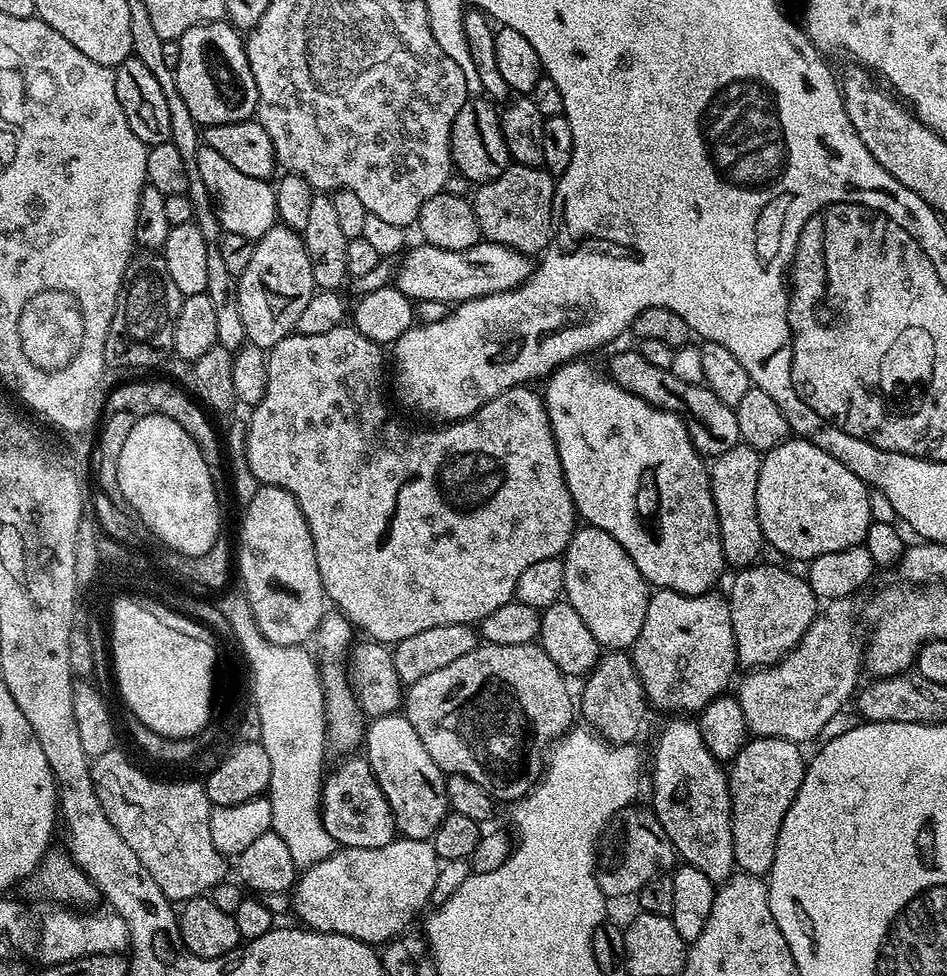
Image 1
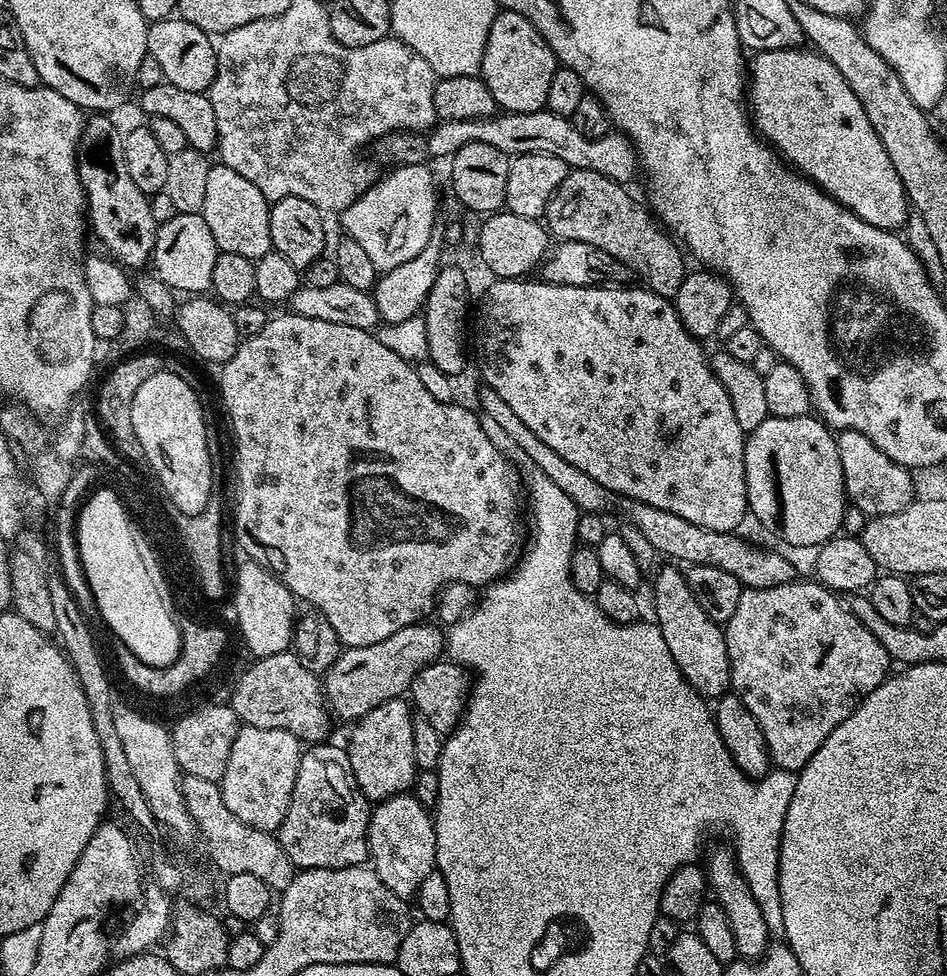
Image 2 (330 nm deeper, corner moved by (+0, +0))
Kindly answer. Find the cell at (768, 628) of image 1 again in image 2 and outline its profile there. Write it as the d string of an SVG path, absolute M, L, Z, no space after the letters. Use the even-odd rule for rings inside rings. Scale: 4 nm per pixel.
M796 578L786 585L769 589L745 587L734 614L723 625L726 650L732 663L732 688L754 714L766 738L768 759L777 769L799 773L818 754L822 742L889 675L890 661L882 642L854 618L841 597L819 582L807 584Z

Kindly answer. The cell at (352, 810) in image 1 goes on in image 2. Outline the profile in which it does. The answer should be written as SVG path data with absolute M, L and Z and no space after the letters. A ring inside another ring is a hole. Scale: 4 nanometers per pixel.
M321 742L301 751L290 806L278 829L282 850L296 870L355 868L369 859L370 801L362 794L354 770L350 770L347 751L332 743Z

